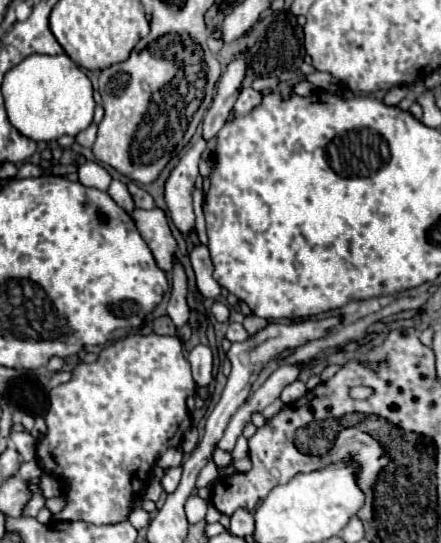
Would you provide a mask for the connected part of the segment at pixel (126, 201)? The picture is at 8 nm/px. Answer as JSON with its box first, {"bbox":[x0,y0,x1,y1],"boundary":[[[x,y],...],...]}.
{"bbox":[107,180,135,214],"boundary":[[[113,180],[107,192],[109,192],[109,196],[111,196],[121,208],[127,210],[127,214],[131,214],[131,212],[135,210],[133,200],[131,200],[131,196],[129,196],[129,192],[127,192],[127,186],[125,186],[121,180]]]}

